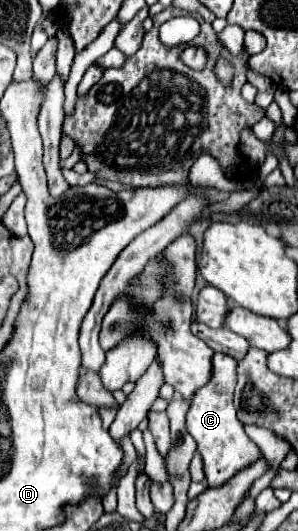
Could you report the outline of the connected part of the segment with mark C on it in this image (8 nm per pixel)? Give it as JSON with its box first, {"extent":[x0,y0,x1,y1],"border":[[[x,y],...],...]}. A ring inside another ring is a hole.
{"extent":[186,353,260,487],"border":[[[216,353],[212,381],[192,397],[192,405],[188,411],[188,421],[186,421],[188,433],[198,443],[198,453],[204,459],[206,483],[210,487],[226,485],[226,481],[230,481],[236,473],[240,473],[240,469],[246,469],[248,465],[260,459],[260,449],[244,433],[244,425],[236,417],[236,407],[232,403],[236,387],[236,365],[238,361],[232,359],[230,355]]]}

